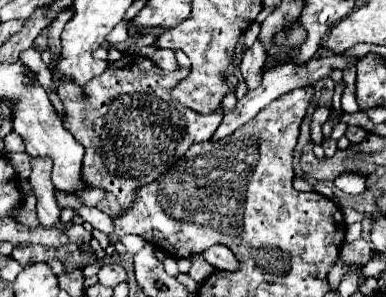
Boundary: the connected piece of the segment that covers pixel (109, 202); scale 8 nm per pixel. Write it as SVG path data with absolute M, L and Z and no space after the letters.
M127 54L111 62L101 76L85 86L89 102L81 102L81 86L59 84L57 94L65 108L65 128L85 146L81 178L89 188L105 190L105 198L97 202L97 208L107 216L119 218L133 208L141 186L155 182L191 144L211 140L221 124L223 106L213 114L197 114L171 96L171 88L187 76L189 68L165 72L149 58Z

